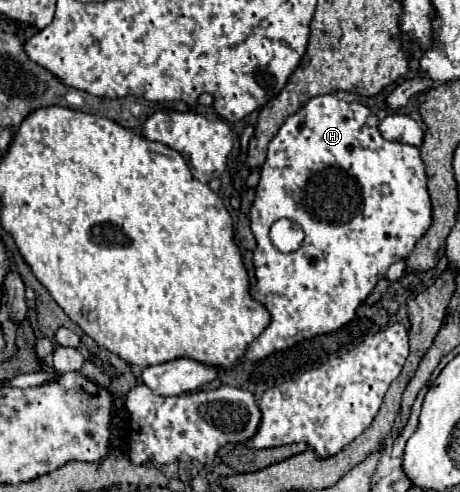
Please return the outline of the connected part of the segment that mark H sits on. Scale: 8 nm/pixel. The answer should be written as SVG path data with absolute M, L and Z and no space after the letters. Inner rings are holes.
M325 94L325 96L317 96L311 98L299 112L295 112L293 116L289 116L285 120L285 124L279 128L277 136L269 142L267 148L267 158L261 166L261 178L255 190L255 202L251 206L251 230L253 236L257 240L257 248L253 252L253 264L255 264L255 278L257 284L251 288L251 298L257 300L259 304L263 304L267 308L267 312L271 314L271 322L269 326L263 330L263 334L259 338L255 338L245 354L241 356L239 364L243 362L257 362L267 358L273 352L279 350L287 350L291 346L295 346L299 340L307 340L313 336L321 336L321 334L329 334L333 330L339 330L341 326L345 326L347 322L351 322L355 318L355 310L357 306L371 294L371 290L375 288L375 284L385 276L387 268L399 260L403 260L417 244L417 240L423 238L423 234L427 232L427 228L431 226L431 202L429 202L429 194L427 194L427 176L425 176L425 164L419 156L419 148L417 146L409 146L409 144L401 144L401 142L391 142L385 140L379 130L377 130L379 118L375 112L371 112L367 106L363 106L357 100L349 100L345 94ZM279 218L289 218L291 222L295 222L303 232L305 232L305 240L301 244L301 248L297 252L289 252L283 254L279 252L271 240L269 240L269 228L273 226L275 220Z

